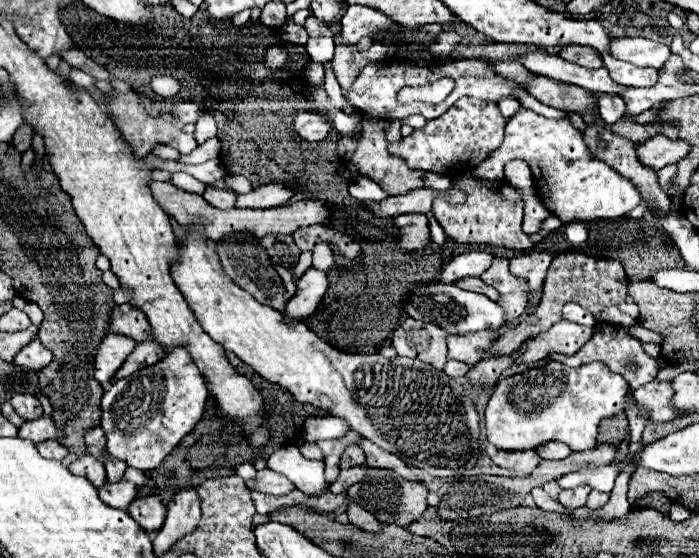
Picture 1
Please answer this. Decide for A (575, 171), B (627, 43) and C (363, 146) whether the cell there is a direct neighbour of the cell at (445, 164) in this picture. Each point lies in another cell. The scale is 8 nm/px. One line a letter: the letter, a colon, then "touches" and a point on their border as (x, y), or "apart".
A: touches (494, 151)
B: apart
C: touches (415, 168)

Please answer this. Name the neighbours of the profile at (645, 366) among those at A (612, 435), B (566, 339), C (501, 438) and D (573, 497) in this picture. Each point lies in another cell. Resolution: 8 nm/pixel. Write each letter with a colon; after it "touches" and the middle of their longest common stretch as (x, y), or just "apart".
A: apart
B: touches (577, 350)
C: touches (592, 361)
D: apart

